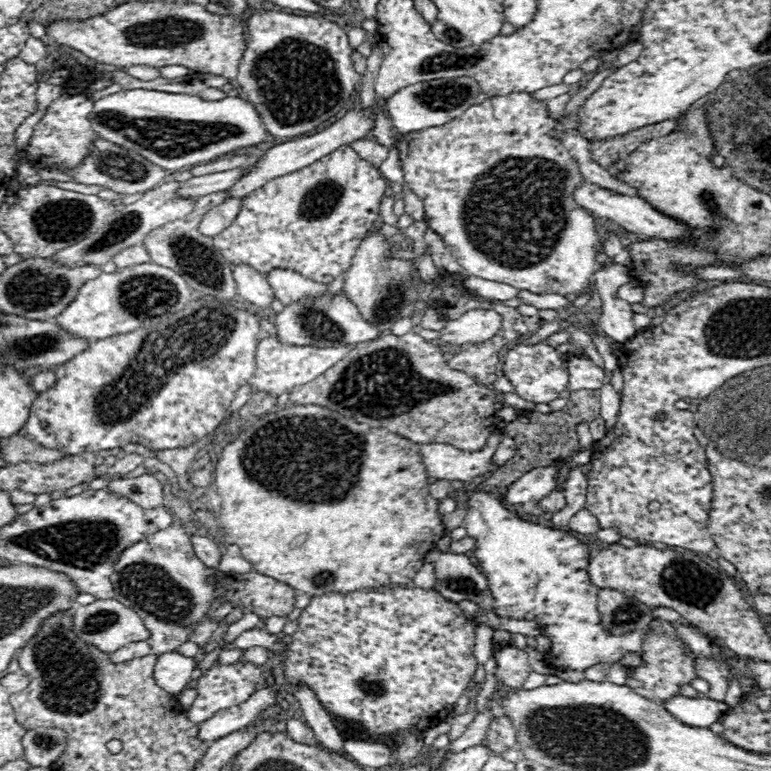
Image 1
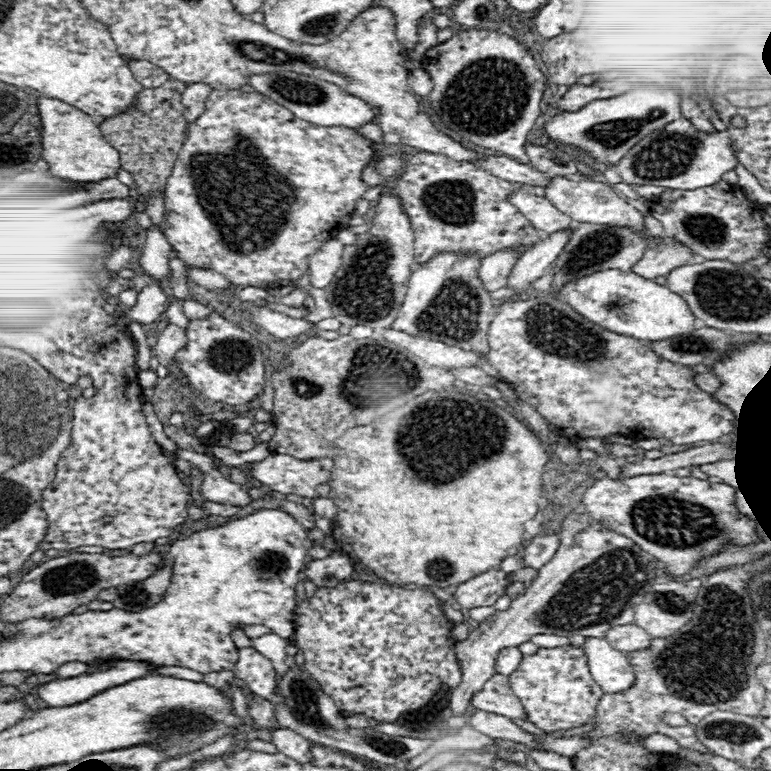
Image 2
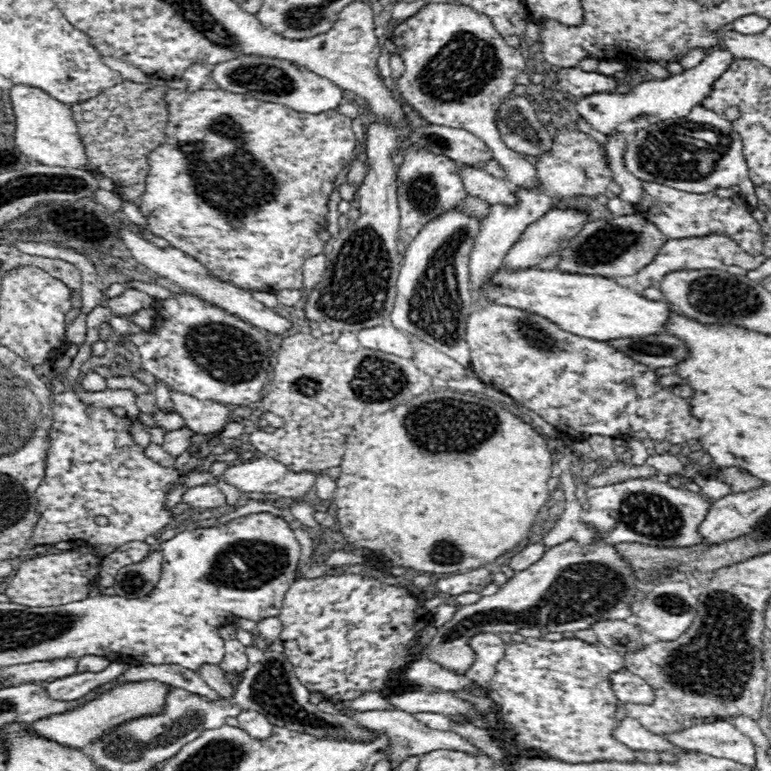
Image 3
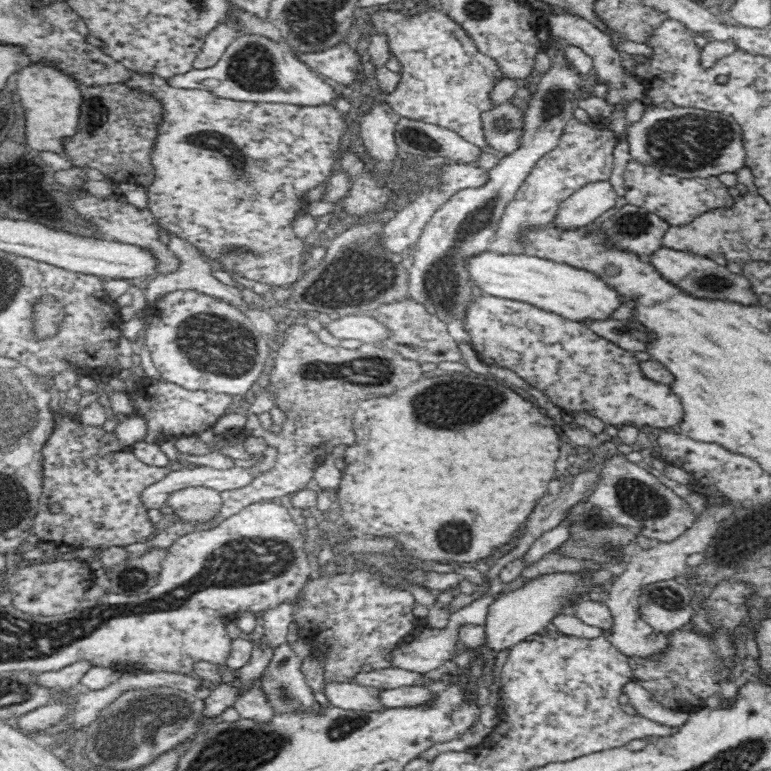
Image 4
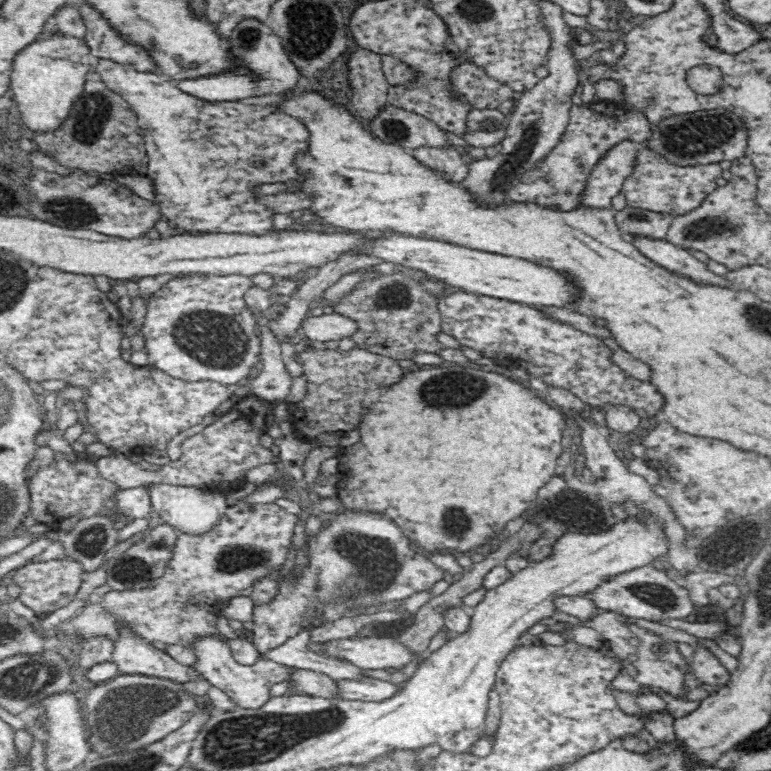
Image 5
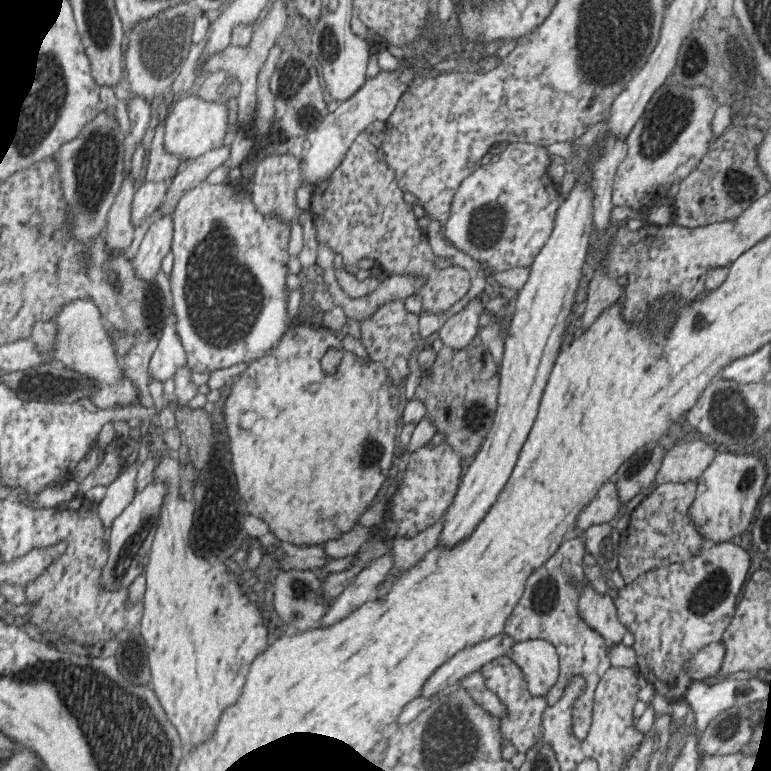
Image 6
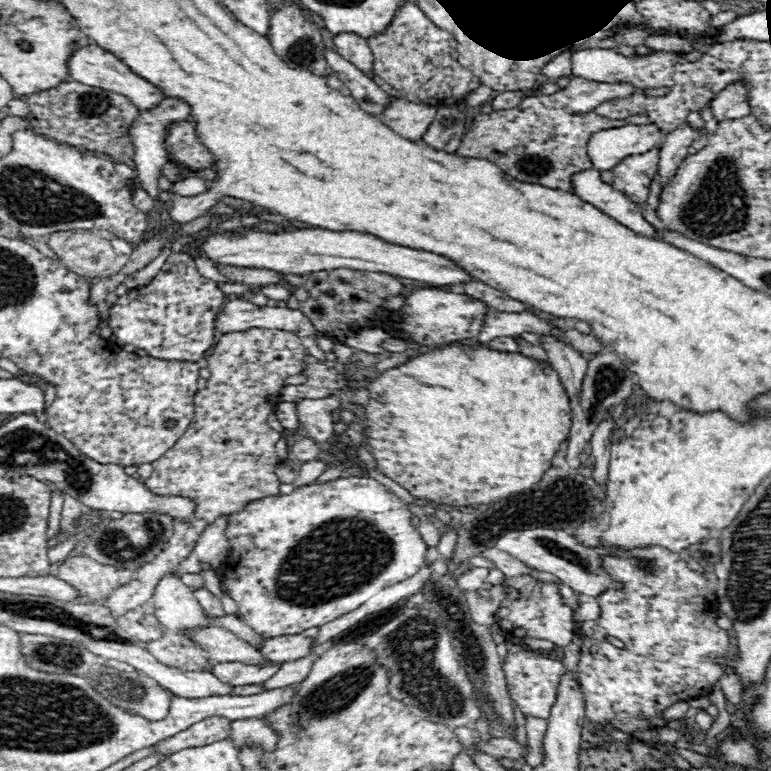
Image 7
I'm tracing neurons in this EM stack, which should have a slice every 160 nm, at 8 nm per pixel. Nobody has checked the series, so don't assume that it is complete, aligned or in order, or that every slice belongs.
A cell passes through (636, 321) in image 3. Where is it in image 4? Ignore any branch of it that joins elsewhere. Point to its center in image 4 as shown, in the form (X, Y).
(576, 295)

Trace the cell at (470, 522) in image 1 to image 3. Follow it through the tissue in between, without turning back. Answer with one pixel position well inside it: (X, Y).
(211, 577)

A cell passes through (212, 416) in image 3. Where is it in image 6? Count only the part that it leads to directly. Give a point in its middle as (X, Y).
(559, 81)

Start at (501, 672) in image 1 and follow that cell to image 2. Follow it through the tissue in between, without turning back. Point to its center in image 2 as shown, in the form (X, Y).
(254, 668)

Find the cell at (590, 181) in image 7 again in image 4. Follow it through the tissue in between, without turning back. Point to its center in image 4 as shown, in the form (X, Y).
(697, 275)

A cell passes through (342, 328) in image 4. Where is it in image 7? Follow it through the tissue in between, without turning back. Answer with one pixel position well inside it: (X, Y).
(236, 316)

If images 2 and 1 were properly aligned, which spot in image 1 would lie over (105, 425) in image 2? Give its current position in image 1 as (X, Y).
(660, 425)

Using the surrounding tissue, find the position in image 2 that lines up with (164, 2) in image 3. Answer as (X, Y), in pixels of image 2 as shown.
(175, 4)

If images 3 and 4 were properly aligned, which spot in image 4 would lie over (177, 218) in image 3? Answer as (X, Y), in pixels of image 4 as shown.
(182, 220)

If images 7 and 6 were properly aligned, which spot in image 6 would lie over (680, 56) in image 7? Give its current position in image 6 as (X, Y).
(607, 765)

